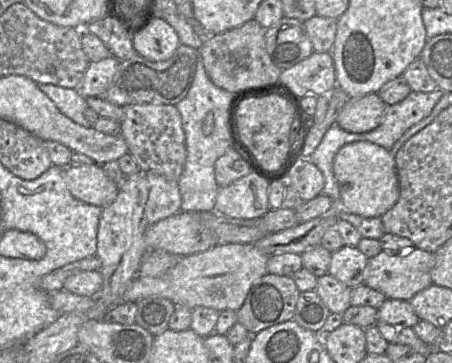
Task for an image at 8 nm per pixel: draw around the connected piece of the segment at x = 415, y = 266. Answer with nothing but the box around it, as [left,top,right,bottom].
[364,248,434,301]

